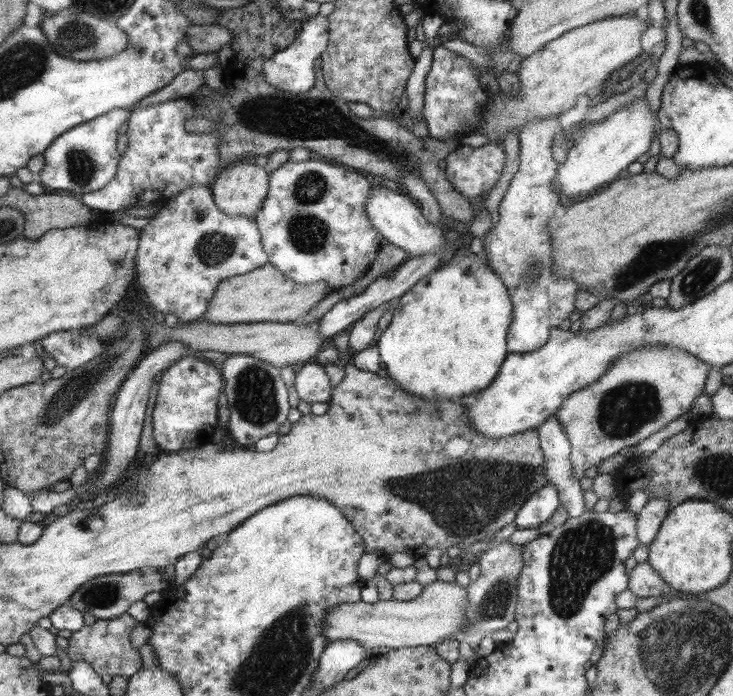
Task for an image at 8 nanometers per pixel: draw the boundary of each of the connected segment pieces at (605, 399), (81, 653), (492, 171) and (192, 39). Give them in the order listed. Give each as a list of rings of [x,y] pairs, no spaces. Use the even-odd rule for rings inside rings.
[[[639,347],[611,361],[599,380],[571,393],[555,412],[555,418],[569,440],[573,480],[578,482],[587,468],[597,466],[614,455],[624,454],[628,447],[638,444],[677,416],[689,411],[695,398],[704,390],[710,367],[695,358],[695,355],[677,347]]]
[[[120,614],[115,617],[115,620],[111,619],[111,622],[109,620],[95,619],[91,625],[83,625],[77,632],[69,635],[68,647],[65,652],[71,662],[87,662],[99,677],[103,675],[109,675],[110,677],[119,675],[129,678],[141,668],[138,649],[130,643],[130,633],[137,621],[128,614]],[[111,622],[124,624],[123,632],[121,634],[111,634],[111,630],[109,630]]]
[[[487,142],[473,148],[459,144],[444,158],[447,180],[466,200],[473,203],[485,197],[499,179],[505,152],[501,144]]]
[[[221,24],[189,25],[185,29],[187,44],[189,44],[195,55],[207,52],[216,54],[224,44],[231,46],[234,37],[237,36]]]

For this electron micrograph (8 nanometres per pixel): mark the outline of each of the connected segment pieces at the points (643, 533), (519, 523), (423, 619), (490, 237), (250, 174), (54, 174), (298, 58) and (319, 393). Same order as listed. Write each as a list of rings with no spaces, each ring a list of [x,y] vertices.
[[[663,496],[649,498],[645,506],[636,514],[637,538],[639,544],[648,545],[657,534],[661,521],[667,514],[667,500]]]
[[[547,484],[528,497],[515,514],[515,528],[537,528],[549,520],[559,506],[558,491],[553,485]]]
[[[434,581],[426,584],[422,592],[415,599],[399,602],[393,600],[377,600],[373,603],[353,602],[353,604],[337,604],[327,608],[323,616],[322,634],[329,641],[355,640],[367,651],[371,648],[385,646],[385,648],[398,649],[418,646],[435,646],[445,638],[460,639],[465,629],[465,605],[467,605],[467,588],[455,582]]]
[[[545,118],[527,122],[518,130],[519,164],[518,169],[511,178],[509,189],[503,196],[497,213],[499,220],[495,226],[489,228],[489,232],[483,236],[484,252],[482,256],[490,260],[491,270],[502,279],[503,285],[507,285],[507,294],[511,295],[514,303],[514,318],[510,329],[507,330],[507,350],[512,353],[528,353],[541,348],[550,338],[552,329],[557,328],[569,314],[575,310],[577,304],[578,287],[569,278],[557,278],[551,272],[553,258],[551,258],[549,232],[545,230],[545,222],[553,215],[555,206],[560,204],[555,194],[555,175],[557,175],[558,163],[555,162],[551,145],[556,136],[561,133],[561,125],[557,118]]]
[[[251,160],[234,162],[215,178],[211,190],[224,214],[253,218],[269,192],[269,174]]]
[[[113,109],[93,121],[74,126],[55,138],[43,152],[44,164],[39,172],[38,182],[42,187],[53,190],[67,190],[74,196],[103,189],[115,174],[119,154],[115,150],[117,128],[127,122],[127,109]]]
[[[317,13],[307,18],[299,28],[299,34],[286,49],[271,55],[263,65],[263,74],[266,81],[283,94],[283,96],[295,96],[300,92],[307,92],[315,84],[313,81],[313,60],[325,50],[328,43],[328,22],[325,16]]]
[[[306,363],[295,372],[294,377],[293,389],[295,389],[299,400],[309,404],[328,402],[332,389],[322,364]]]

